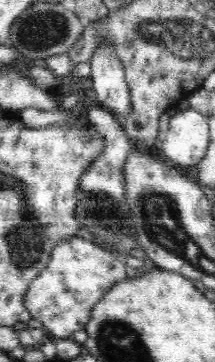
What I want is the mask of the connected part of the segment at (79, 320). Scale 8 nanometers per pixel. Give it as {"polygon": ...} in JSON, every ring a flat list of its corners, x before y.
{"polygon":[[79,236,65,237,56,244,48,267,29,285,22,304,32,319,36,319,56,338,69,339,78,330,85,330,90,320,92,306,96,305,106,290,127,276,123,259,108,252,92,240]]}

